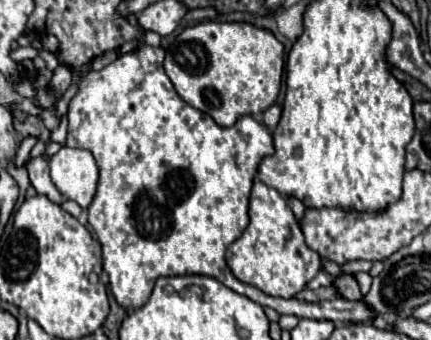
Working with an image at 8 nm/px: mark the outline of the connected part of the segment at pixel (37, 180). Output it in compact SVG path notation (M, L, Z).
M41 155L37 159L31 159L27 163L27 171L29 171L29 179L31 179L31 185L35 187L35 191L39 195L45 195L49 197L53 203L61 205L63 203L63 195L57 191L55 183L51 181L49 177L49 163L47 163L47 157Z

